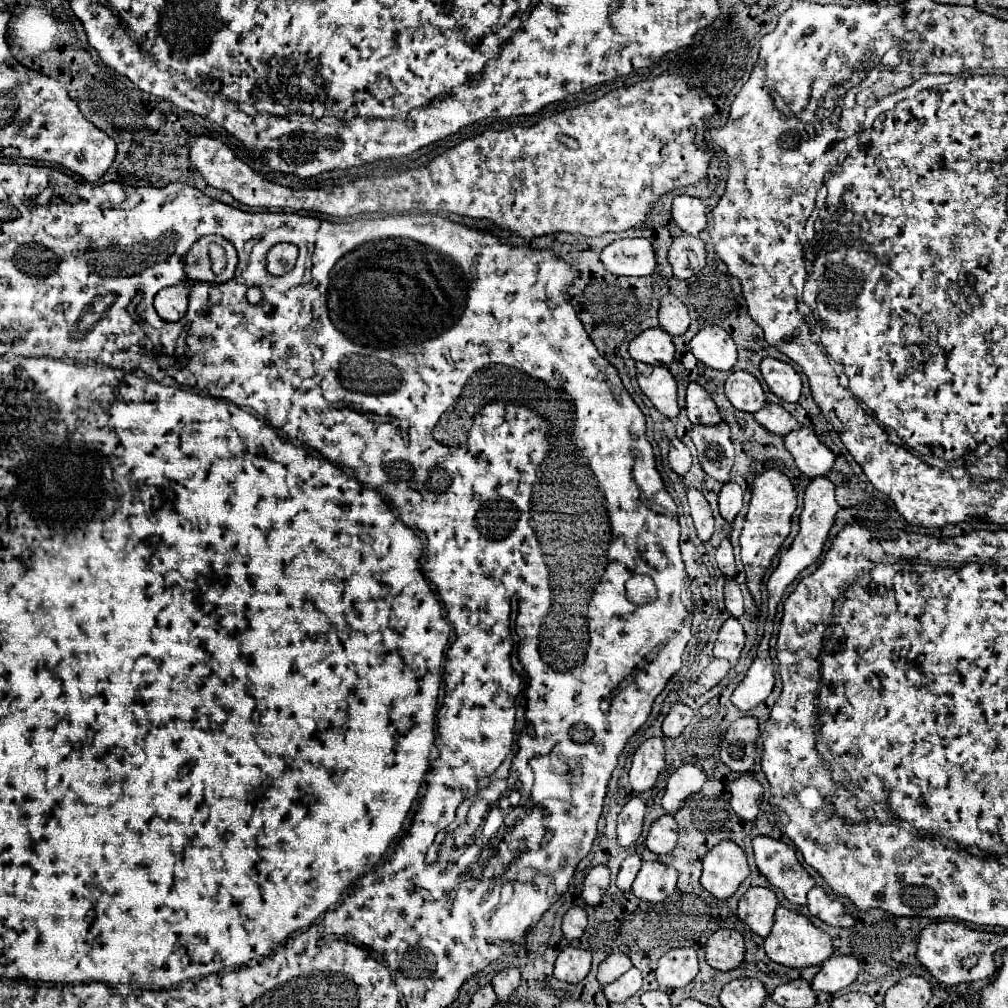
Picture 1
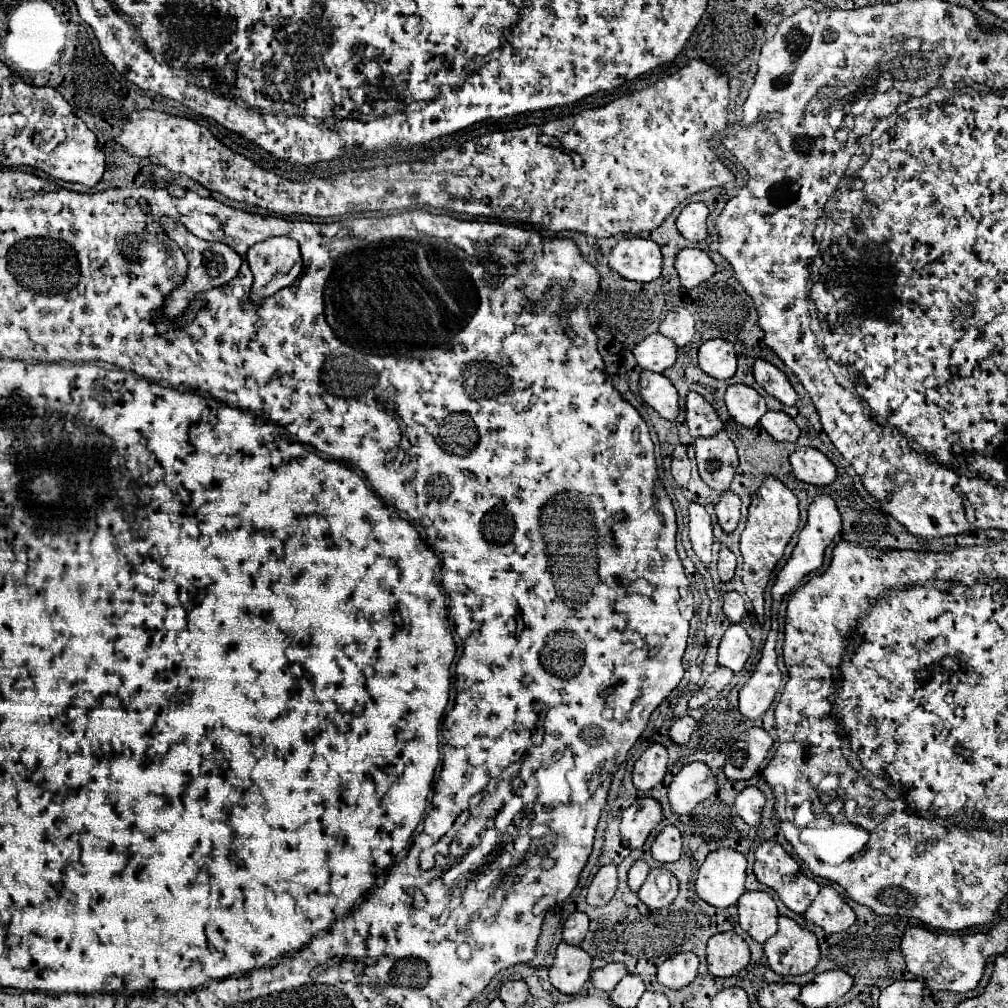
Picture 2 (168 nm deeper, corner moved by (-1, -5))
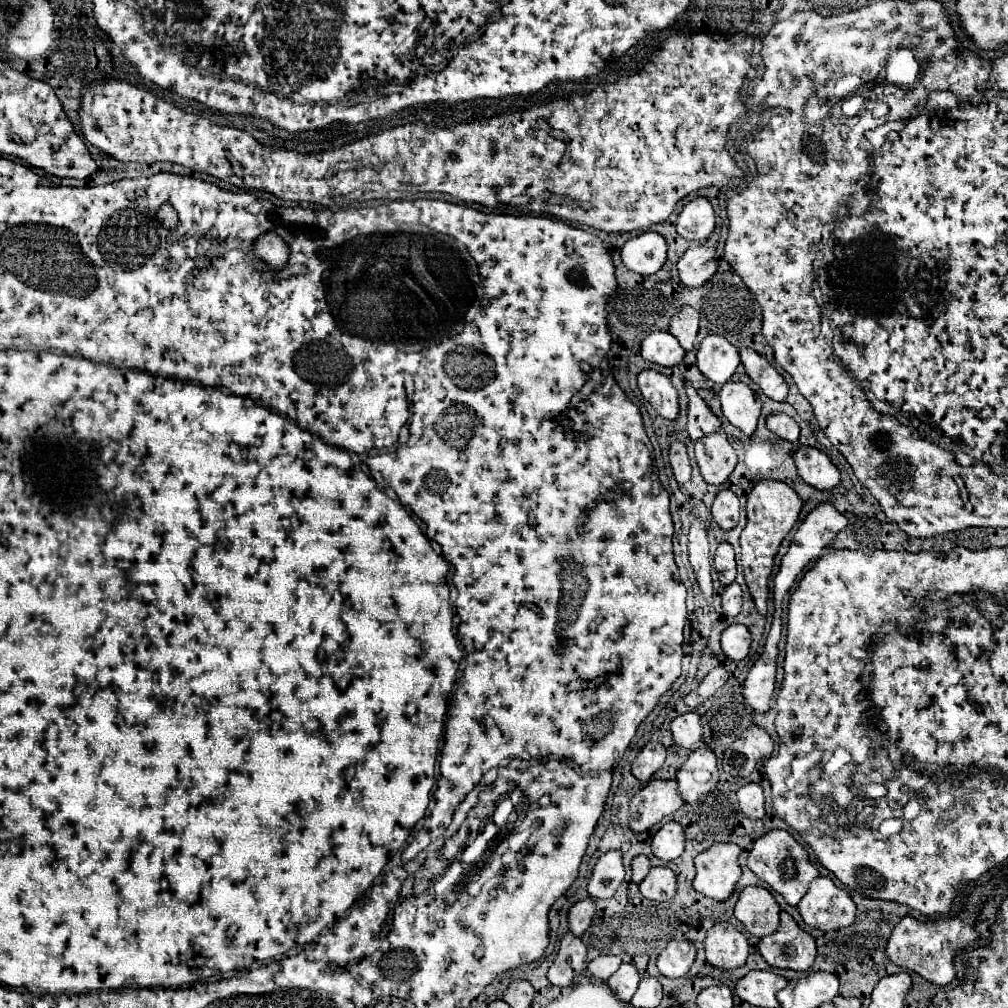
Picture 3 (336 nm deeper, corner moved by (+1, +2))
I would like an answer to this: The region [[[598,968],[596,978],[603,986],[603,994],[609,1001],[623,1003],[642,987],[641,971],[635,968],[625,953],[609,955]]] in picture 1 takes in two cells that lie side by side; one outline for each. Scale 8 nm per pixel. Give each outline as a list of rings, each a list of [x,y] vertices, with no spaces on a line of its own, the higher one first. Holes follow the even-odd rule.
[[[616,952],[609,955],[598,966],[596,978],[599,980],[600,985],[605,986],[621,977],[623,973],[629,971],[633,966],[629,956],[625,955],[625,953]]]
[[[631,967],[615,981],[603,986],[605,997],[615,1003],[623,1003],[639,991],[641,986],[641,971]]]

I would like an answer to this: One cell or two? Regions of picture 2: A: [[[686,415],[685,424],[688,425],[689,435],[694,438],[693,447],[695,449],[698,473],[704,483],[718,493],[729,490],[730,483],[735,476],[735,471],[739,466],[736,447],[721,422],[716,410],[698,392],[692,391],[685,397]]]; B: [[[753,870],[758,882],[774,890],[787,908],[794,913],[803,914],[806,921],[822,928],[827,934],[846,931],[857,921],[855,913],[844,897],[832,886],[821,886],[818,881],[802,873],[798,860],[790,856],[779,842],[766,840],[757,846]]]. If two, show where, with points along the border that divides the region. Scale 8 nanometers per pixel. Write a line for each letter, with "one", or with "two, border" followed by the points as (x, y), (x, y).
A: two, border (723, 429), (714, 435), (698, 436), (694, 439)
B: two, border (821, 886), (812, 900), (803, 913)

